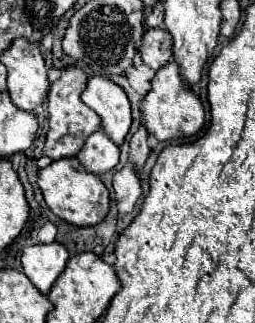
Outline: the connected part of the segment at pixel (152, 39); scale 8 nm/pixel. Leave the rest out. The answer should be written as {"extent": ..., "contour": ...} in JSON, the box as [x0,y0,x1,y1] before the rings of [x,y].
{"extent":[139,28,171,70],"contour":[[[149,28],[139,44],[139,54],[143,64],[159,70],[171,60],[171,34],[165,28]]]}

